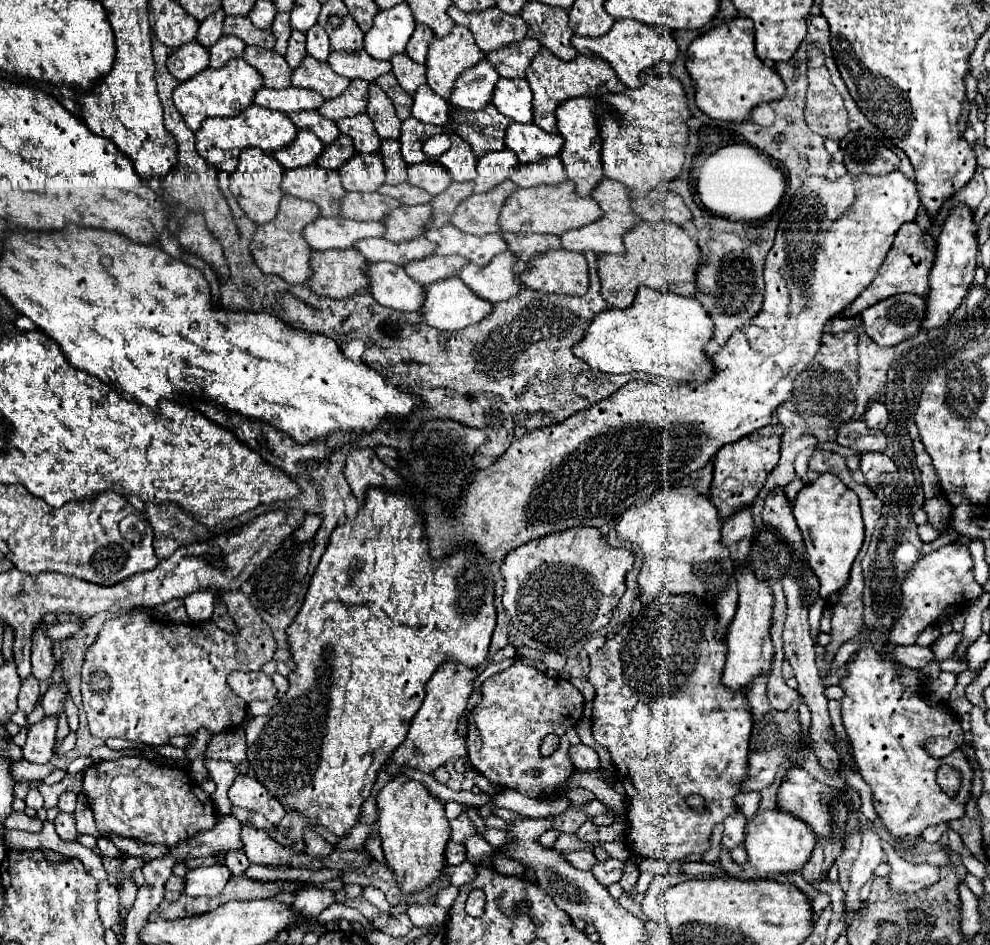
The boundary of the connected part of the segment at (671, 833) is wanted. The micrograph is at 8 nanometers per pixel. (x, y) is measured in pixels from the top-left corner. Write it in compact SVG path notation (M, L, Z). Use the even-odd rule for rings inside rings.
M661 596L661 598L657 598L657 602L649 604L649 608L641 608L637 618L627 620L621 626L621 632L617 632L617 636L609 638L601 650L597 650L595 654L589 656L591 668L589 668L587 680L595 688L595 700L593 700L595 708L593 708L593 716L591 716L591 722L593 722L591 732L593 732L595 742L609 750L611 760L617 766L619 780L625 786L625 794L627 794L629 828L625 832L625 842L633 854L643 856L643 858L659 858L659 860L665 860L667 864L671 864L671 862L677 862L691 854L703 856L711 850L711 830L717 824L717 820L725 820L727 816L731 816L739 810L735 804L735 796L741 792L741 782L747 778L747 772L749 772L749 732L751 732L753 720L749 720L749 708L745 708L745 696L731 696L731 692L725 692L725 688L721 688L721 668L725 666L727 648L725 648L725 642L715 640L715 636L713 636L715 624L717 624L715 614L705 604L701 604L689 596ZM689 794L703 796L705 804L709 806L709 814L703 814L703 816L691 814L691 808L685 804L685 798Z

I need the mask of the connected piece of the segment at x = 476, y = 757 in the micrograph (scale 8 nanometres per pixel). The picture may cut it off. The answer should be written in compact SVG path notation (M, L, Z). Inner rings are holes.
M515 662L511 668L491 676L481 686L481 702L469 712L467 716L467 758L473 766L473 770L481 772L491 784L511 788L519 794L525 794L535 800L547 800L563 792L567 778L575 772L575 766L567 754L569 740L565 738L565 732L575 726L581 720L583 712L583 696L581 692L565 678L549 678L537 668L531 668L523 662ZM547 734L559 736L559 748L551 756L541 756L539 748ZM533 770L541 770L541 776L535 778Z

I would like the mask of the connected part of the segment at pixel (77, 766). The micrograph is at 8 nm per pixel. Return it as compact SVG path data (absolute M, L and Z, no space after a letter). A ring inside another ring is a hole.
M79 757L68 766L68 774L83 773L92 764L93 761L89 757Z

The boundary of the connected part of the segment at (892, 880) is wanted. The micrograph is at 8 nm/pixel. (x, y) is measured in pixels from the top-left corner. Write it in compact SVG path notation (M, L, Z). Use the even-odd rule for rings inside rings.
M881 841L881 846L887 854L889 864L889 890L893 894L913 894L933 882L939 880L939 866L931 864L909 864L901 856L897 856L892 846Z

